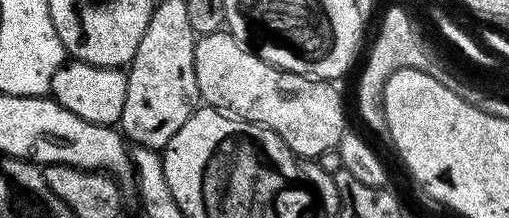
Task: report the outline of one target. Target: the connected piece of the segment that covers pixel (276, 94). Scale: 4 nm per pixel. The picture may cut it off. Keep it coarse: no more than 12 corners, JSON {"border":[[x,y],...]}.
{"border":[[227,30],[197,39],[199,99],[297,158],[346,131],[335,83],[275,68]]}

